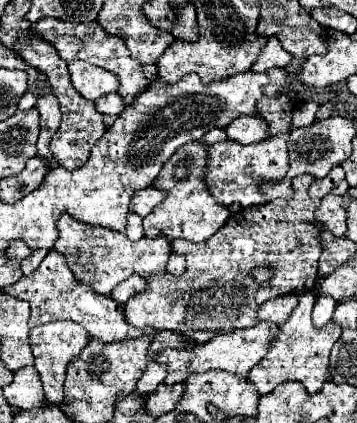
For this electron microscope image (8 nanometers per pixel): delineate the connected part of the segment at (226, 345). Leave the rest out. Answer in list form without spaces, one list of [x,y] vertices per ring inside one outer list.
[[[260,322],[252,328],[238,328],[228,334],[218,334],[210,342],[206,342],[194,350],[184,350],[184,348],[182,350],[178,350],[178,348],[162,350],[160,362],[166,366],[166,372],[168,372],[168,376],[164,378],[164,384],[172,386],[176,382],[184,382],[194,372],[208,372],[212,368],[220,368],[220,370],[226,370],[226,372],[238,374],[238,376],[248,376],[248,372],[264,358],[264,354],[270,348],[270,340],[276,334],[278,334],[276,326],[272,326],[268,322]]]

